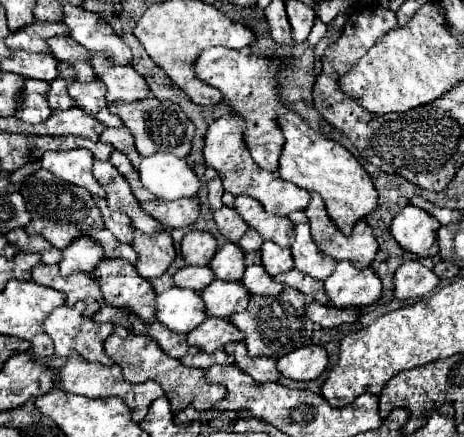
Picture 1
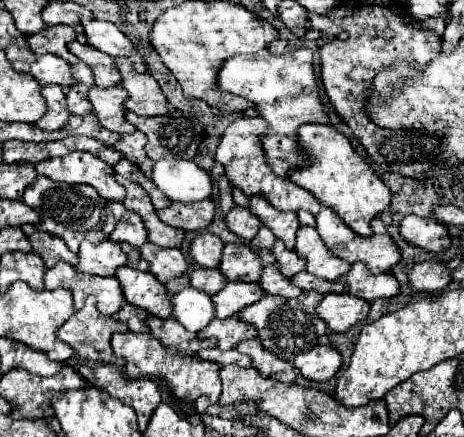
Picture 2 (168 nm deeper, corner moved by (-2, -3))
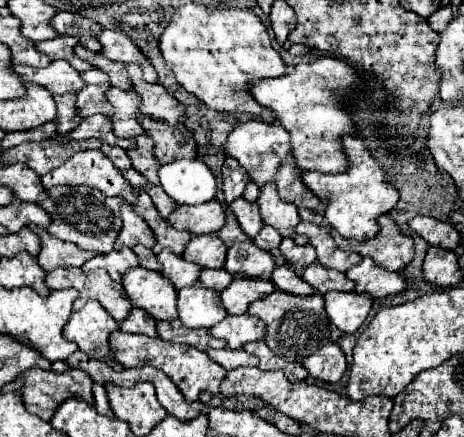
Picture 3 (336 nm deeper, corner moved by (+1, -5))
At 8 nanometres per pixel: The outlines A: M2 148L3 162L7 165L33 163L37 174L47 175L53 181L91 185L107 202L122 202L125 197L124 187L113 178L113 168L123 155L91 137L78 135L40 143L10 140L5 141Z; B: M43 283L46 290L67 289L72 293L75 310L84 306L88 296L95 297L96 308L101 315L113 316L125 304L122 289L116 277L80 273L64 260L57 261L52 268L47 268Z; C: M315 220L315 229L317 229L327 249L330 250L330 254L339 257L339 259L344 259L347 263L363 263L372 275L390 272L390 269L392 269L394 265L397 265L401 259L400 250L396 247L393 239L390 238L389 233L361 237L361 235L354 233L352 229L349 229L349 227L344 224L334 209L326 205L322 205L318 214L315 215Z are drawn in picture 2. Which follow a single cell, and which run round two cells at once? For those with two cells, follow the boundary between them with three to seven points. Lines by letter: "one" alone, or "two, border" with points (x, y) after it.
A: two, border (35, 166), (46, 158), (61, 156), (73, 150), (86, 150), (113, 167)
B: one
C: one

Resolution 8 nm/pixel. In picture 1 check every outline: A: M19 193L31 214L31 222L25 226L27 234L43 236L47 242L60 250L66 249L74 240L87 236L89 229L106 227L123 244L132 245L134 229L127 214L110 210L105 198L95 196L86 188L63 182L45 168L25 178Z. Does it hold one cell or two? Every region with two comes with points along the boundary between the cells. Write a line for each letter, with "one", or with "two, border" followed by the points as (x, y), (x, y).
A: two, border (93, 195), (93, 200), (101, 213), (102, 222), (105, 226)

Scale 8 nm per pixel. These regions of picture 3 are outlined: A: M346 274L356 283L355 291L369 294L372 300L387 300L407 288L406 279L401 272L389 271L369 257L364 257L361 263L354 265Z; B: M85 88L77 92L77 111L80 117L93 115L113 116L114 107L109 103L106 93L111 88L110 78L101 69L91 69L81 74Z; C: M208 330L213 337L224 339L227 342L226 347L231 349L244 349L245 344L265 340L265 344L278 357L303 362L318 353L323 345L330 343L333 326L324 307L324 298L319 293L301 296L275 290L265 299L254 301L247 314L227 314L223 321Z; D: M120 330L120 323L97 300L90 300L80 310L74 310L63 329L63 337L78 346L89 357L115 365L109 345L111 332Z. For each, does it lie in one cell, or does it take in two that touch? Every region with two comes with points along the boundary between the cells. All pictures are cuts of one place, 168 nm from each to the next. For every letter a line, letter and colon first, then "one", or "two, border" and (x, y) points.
A: one
B: one
C: two, border (247, 314), (256, 316), (264, 324), (264, 339)
D: one

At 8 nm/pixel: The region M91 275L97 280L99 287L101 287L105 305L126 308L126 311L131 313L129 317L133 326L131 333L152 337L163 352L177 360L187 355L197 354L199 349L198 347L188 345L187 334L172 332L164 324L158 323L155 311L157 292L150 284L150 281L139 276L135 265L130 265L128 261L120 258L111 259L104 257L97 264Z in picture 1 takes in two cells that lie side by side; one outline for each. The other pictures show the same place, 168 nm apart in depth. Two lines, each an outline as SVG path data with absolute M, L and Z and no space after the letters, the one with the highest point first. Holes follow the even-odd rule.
M104 257L91 275L101 287L105 305L126 308L145 324L157 322L157 292L150 281L139 276L135 265L120 258Z
M134 313L130 314L129 319L133 326L131 333L152 337L159 344L159 348L174 359L180 360L184 356L197 354L199 351L198 347L188 345L187 334L172 332L158 321L145 324Z

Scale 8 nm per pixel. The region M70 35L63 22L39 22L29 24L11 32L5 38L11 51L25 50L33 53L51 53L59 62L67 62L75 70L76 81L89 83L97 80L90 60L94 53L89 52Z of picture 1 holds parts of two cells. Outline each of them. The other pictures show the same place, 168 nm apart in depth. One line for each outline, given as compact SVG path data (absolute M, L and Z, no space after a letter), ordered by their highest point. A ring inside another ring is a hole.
M39 22L29 24L11 32L5 38L7 47L11 51L25 50L33 53L51 53L46 42L50 37L70 35L70 30L63 22Z
M69 35L50 37L46 42L55 59L59 62L67 62L74 68L76 81L89 83L97 80L94 68L90 63L94 53L89 52Z

